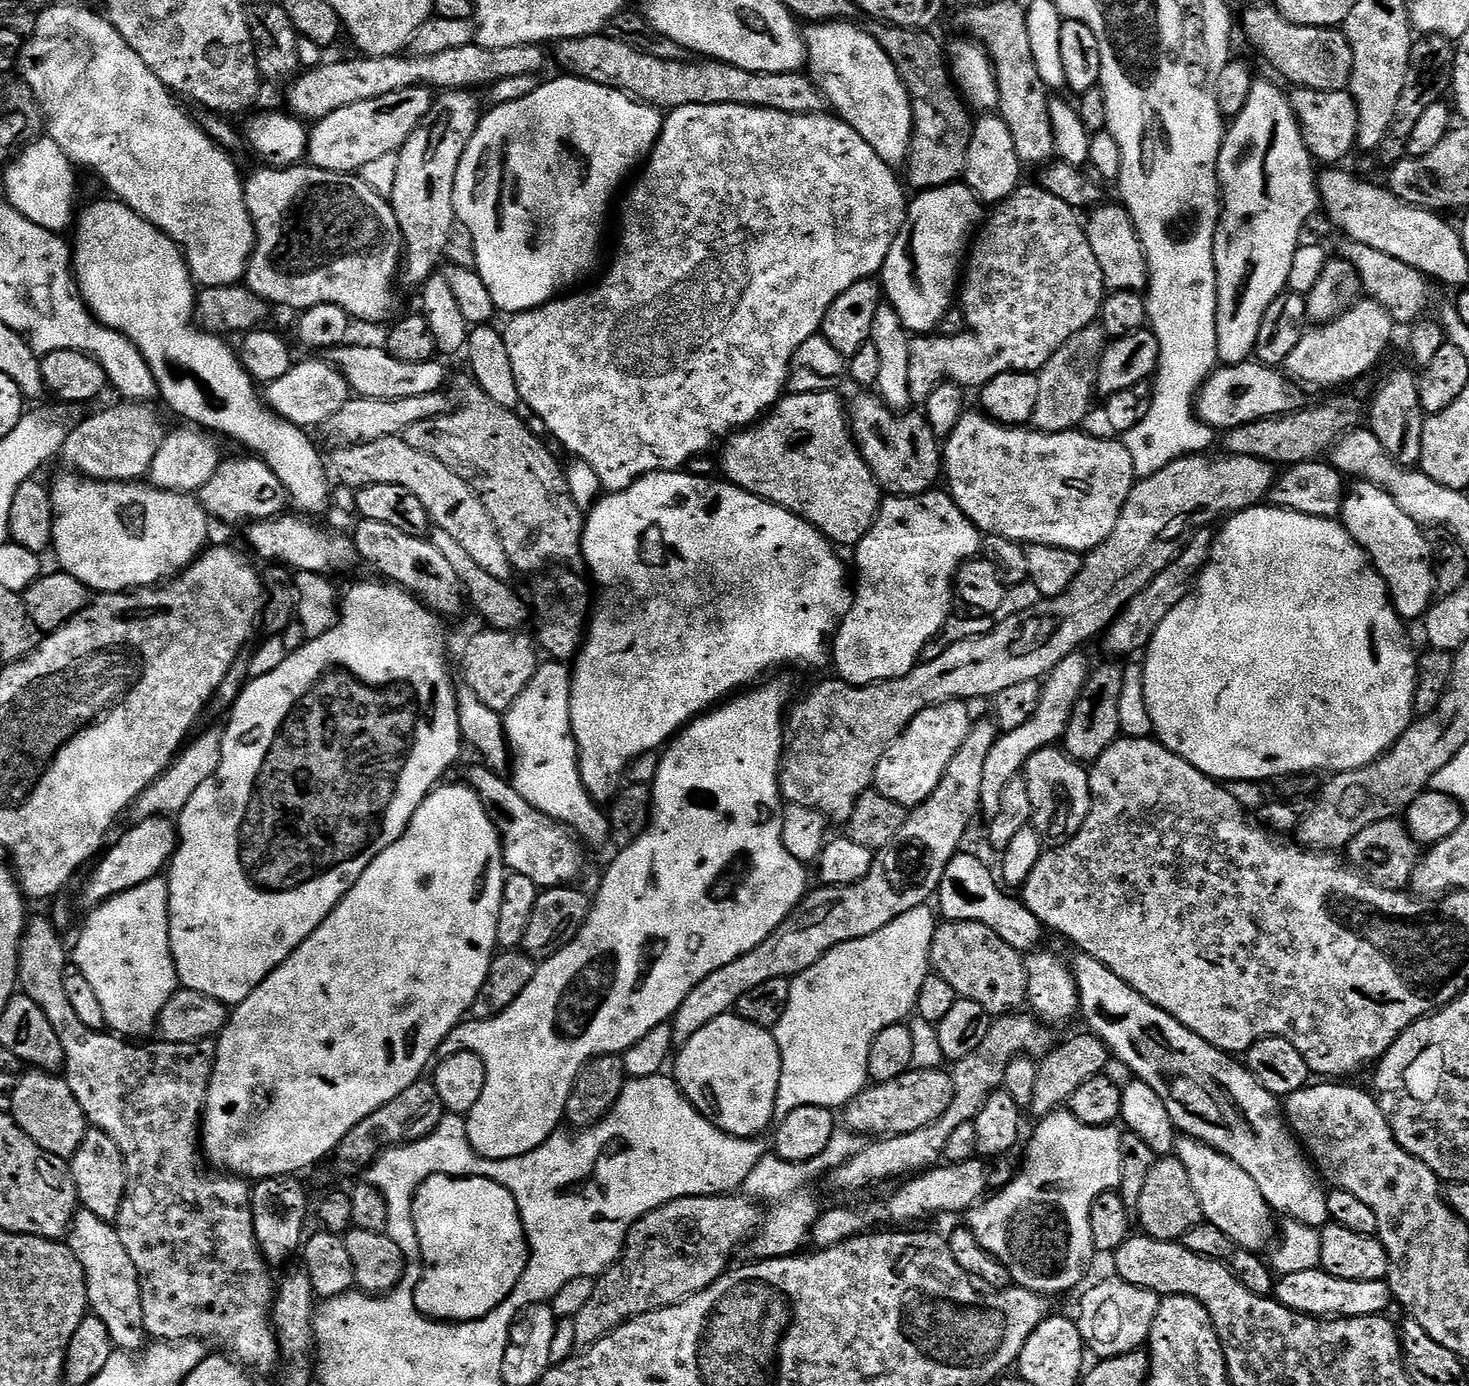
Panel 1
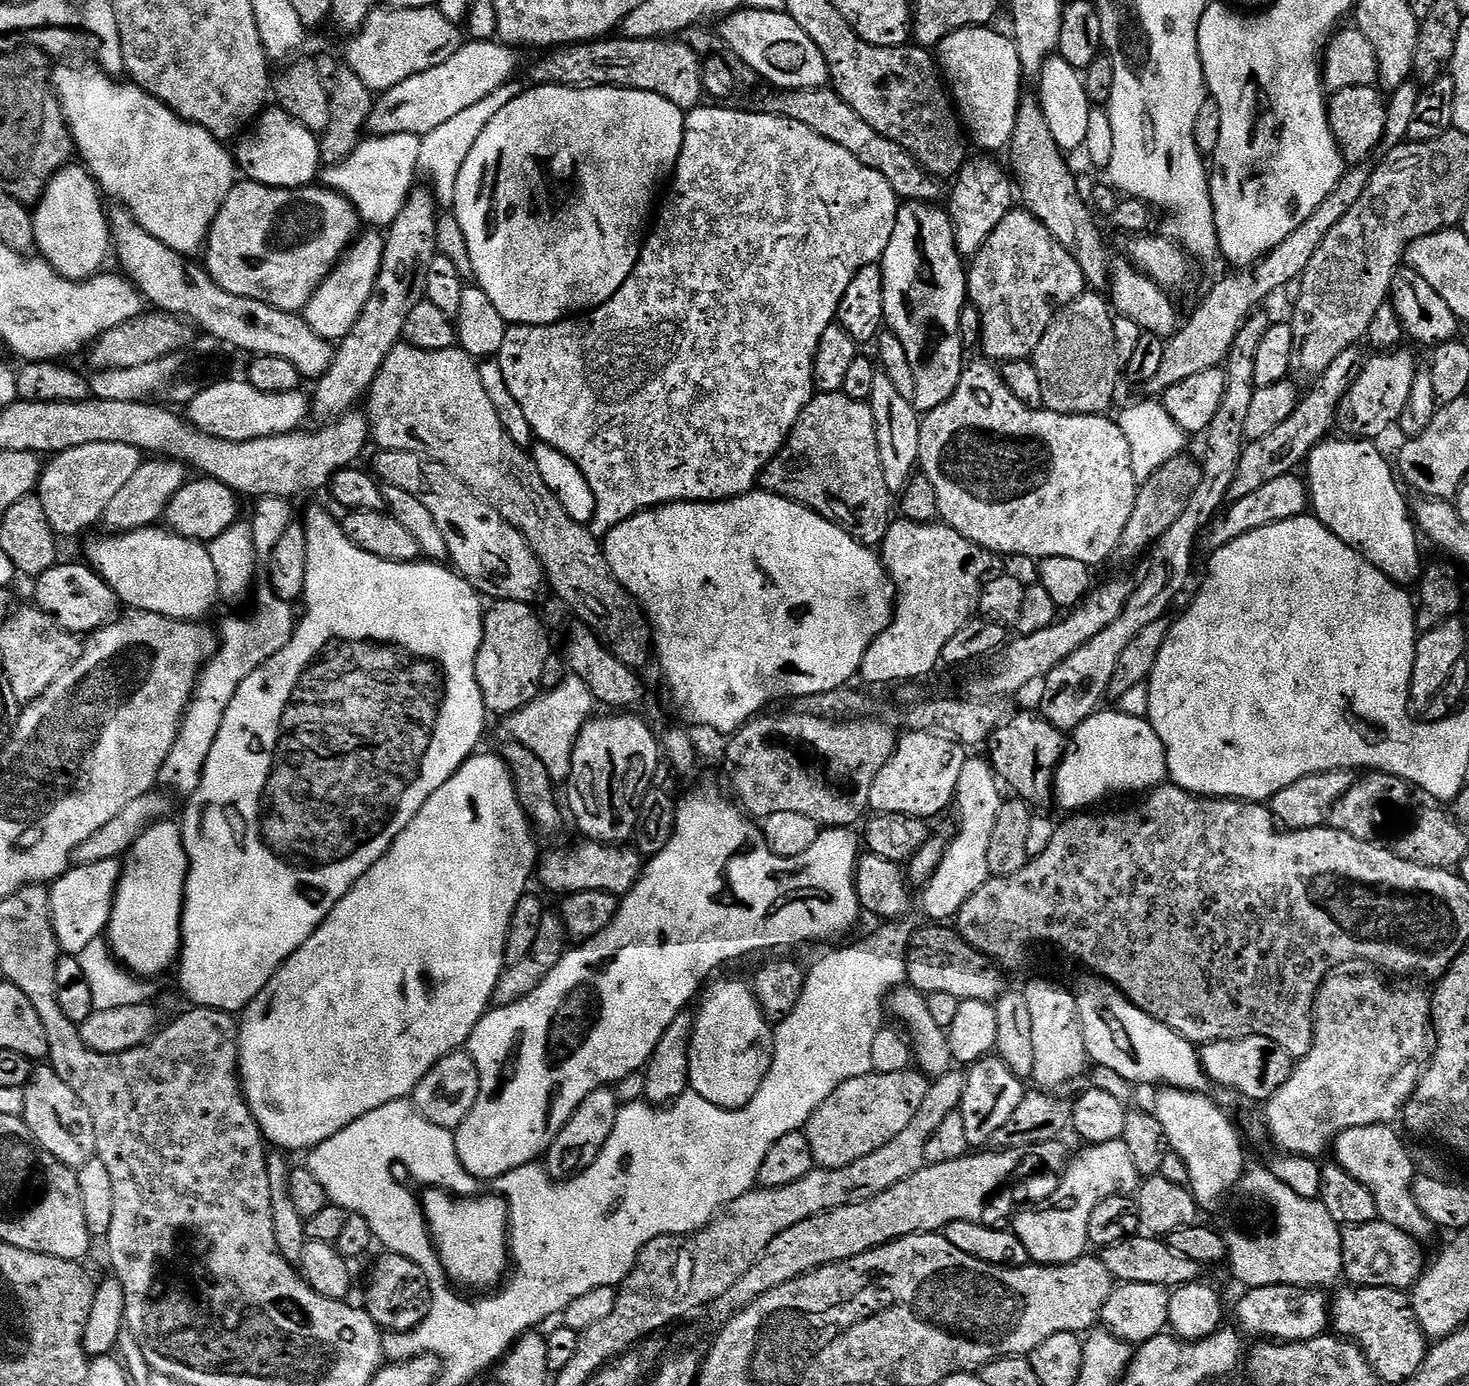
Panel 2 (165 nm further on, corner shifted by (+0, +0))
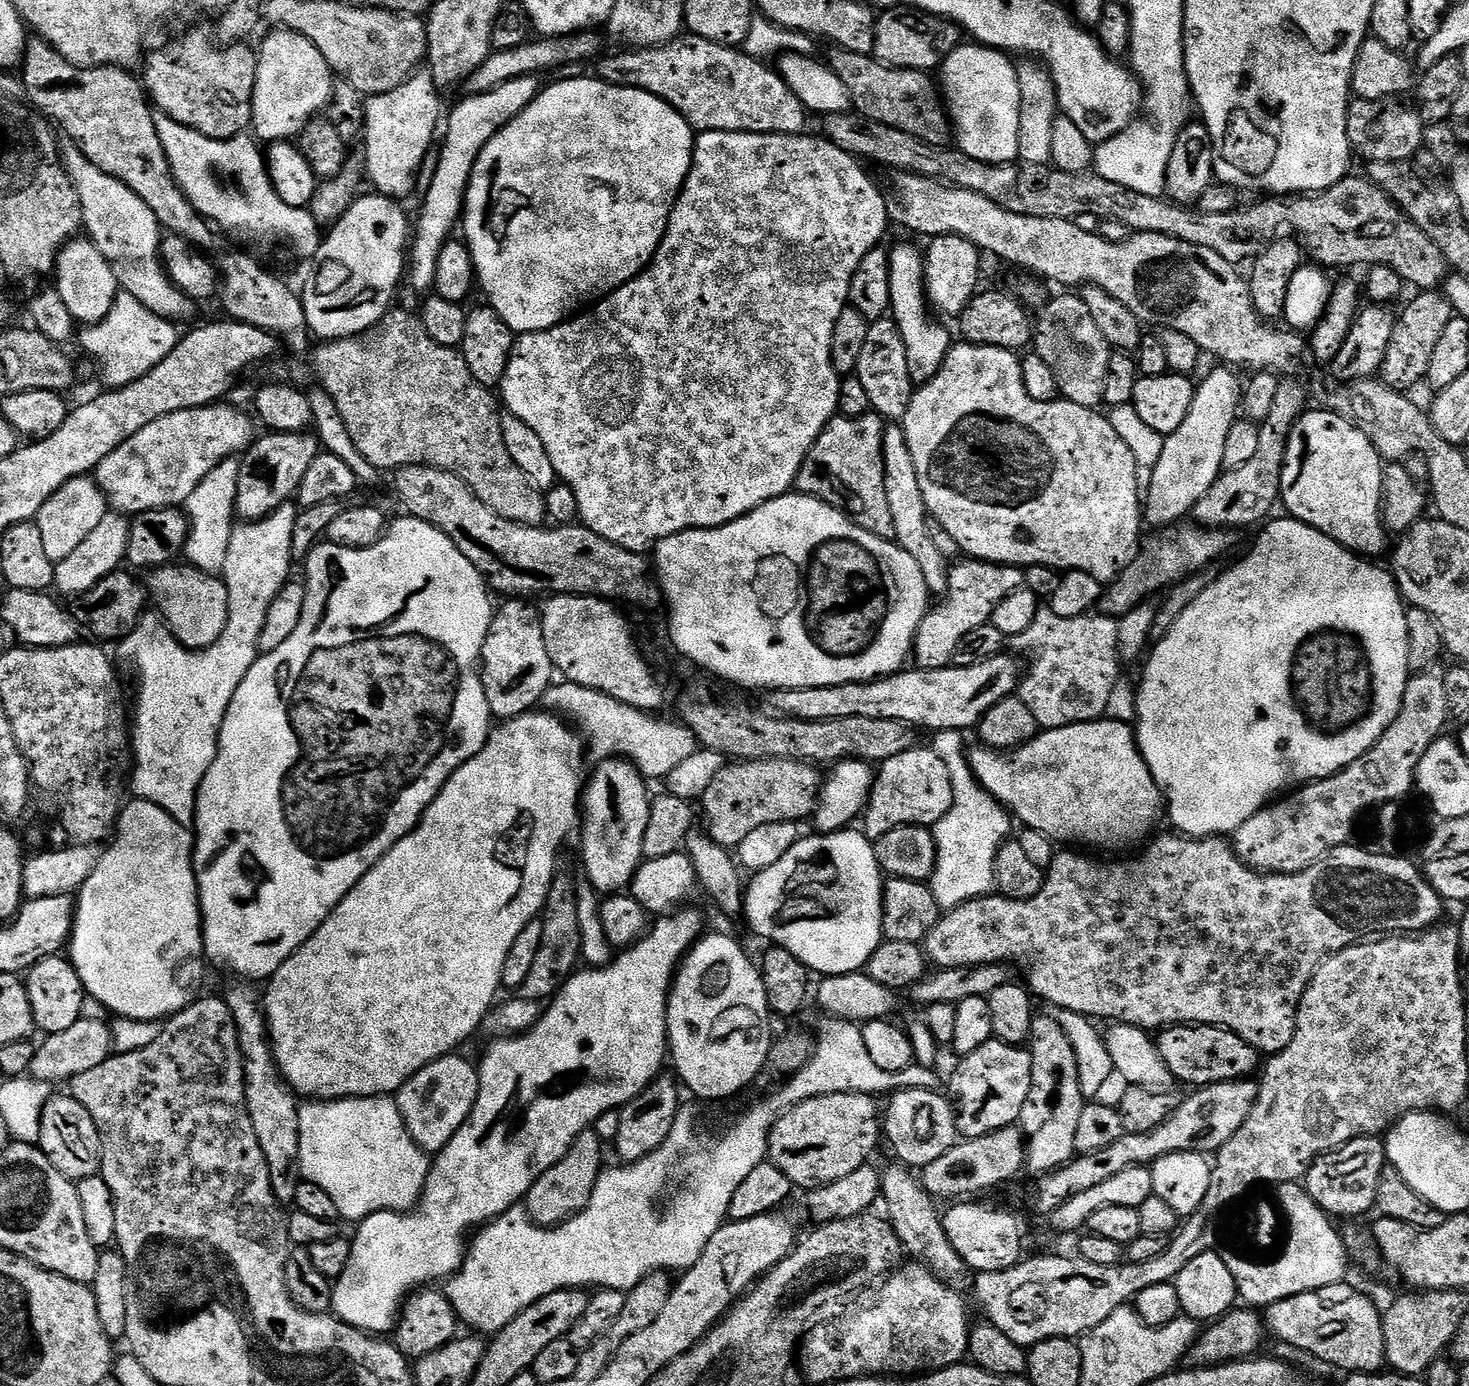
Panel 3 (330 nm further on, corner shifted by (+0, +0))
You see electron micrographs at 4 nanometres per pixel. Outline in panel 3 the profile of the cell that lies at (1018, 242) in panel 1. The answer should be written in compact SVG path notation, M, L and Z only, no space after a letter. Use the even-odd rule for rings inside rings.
M885 318L869 323L866 342L862 355L858 357L854 375L866 389L871 411L877 416L883 416L888 422L903 421L906 410L910 410L914 385L910 378L910 365L906 362L906 342L902 342L902 334L895 320Z

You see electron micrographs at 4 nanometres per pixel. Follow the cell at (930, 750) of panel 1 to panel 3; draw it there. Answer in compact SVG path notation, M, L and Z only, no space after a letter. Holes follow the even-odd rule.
M917 746L906 750L906 754L894 754L894 758L879 765L872 781L872 793L868 795L868 806L862 813L862 828L868 839L874 842L898 826L934 826L948 813L951 805L952 783L946 762L942 762L931 747Z

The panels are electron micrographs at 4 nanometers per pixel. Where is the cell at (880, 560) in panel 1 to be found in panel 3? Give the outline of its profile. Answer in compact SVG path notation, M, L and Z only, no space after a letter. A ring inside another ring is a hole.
M971 558L953 563L948 570L946 595L929 607L916 631L916 640L912 643L915 667L949 667L954 658L954 650L958 647L958 642L962 642L963 636L970 634L970 630L978 630L978 626L989 623L998 602L1002 602L1002 598L1010 598L1014 590L1022 587L1024 568L1015 564L991 564L988 560Z

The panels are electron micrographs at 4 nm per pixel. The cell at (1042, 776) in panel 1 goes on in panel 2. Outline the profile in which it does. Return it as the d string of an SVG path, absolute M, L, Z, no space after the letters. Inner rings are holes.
M1017 711L995 732L996 745L992 748L990 763L997 777L1007 787L1009 784L1019 799L1037 806L1036 804L1044 804L1050 800L1054 769L1059 764L1060 757L1064 755L1066 736L1053 724L1046 722L1043 716L1032 712Z

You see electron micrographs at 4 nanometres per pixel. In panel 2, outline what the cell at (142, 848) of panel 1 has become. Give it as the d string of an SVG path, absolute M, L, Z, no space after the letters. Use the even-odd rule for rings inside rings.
M120 860L76 864L69 867L63 876L52 881L52 925L61 953L79 957L80 952L90 946L90 942L101 939L107 933L121 871Z

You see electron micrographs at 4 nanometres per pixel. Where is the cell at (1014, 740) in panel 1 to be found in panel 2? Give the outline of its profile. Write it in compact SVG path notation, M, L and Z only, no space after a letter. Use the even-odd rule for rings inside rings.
M1255 312L1245 320L1228 351L1223 365L1224 388L1221 405L1204 433L1204 456L1200 458L1202 478L1190 496L1190 501L1183 508L1181 517L1153 545L1147 557L1148 569L1145 570L1140 584L1138 580L1133 587L1122 614L1118 614L1118 618L1114 618L1114 622L1110 622L1110 626L1106 626L1102 634L1094 634L1094 638L1090 638L1086 646L1078 646L1078 650L1074 650L1074 654L1070 654L1066 662L1050 670L1050 674L1042 681L1044 689L1040 692L1039 715L1062 733L1075 732L1078 726L1082 726L1082 722L1086 722L1086 718L1090 718L1092 713L1101 707L1100 699L1108 692L1110 678L1114 675L1114 668L1122 650L1144 626L1169 615L1168 607L1179 598L1180 591L1187 586L1188 579L1192 576L1196 540L1223 509L1230 486L1237 476L1241 450L1246 443L1247 415L1257 389L1254 382L1254 360L1257 358L1259 343L1272 323L1271 317L1262 313Z

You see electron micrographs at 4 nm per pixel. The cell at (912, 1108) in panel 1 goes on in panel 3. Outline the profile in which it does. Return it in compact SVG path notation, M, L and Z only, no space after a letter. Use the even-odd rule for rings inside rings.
M847 1092L826 1094L796 1104L776 1119L776 1125L768 1135L767 1159L778 1166L797 1189L811 1190L821 1184L838 1182L838 1178L846 1178L846 1174L854 1174L854 1170L873 1159L872 1151L882 1144L882 1108L872 1100L875 1099L866 1092Z

